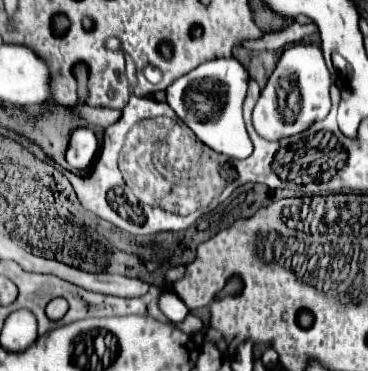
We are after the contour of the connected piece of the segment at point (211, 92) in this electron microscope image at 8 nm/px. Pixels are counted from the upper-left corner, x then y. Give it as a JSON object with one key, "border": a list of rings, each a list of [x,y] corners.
{"border":[[[216,59],[180,77],[166,89],[166,103],[210,149],[232,159],[246,159],[252,143],[242,119],[242,103],[248,89],[248,71],[236,59]]]}

